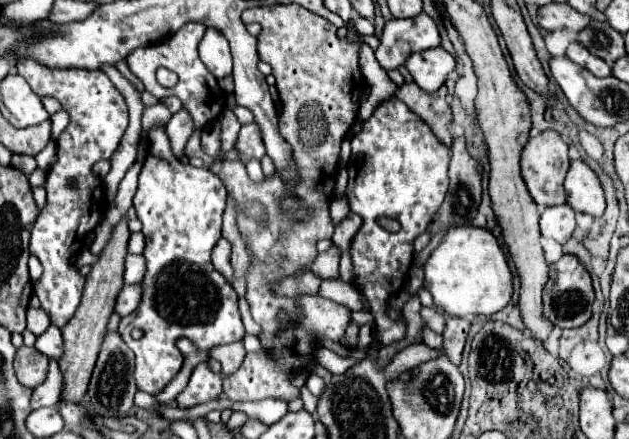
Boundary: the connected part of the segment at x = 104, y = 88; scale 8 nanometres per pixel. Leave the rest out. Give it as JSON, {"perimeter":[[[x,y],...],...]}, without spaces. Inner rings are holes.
{"perimeter":[[[21,59],[17,63],[17,73],[27,79],[39,97],[57,99],[71,119],[57,139],[57,163],[49,169],[45,185],[47,207],[41,211],[31,229],[29,245],[31,253],[37,255],[43,265],[43,275],[35,283],[35,293],[41,307],[51,315],[53,325],[63,327],[75,315],[85,287],[85,279],[71,261],[83,249],[85,235],[97,227],[103,215],[103,189],[101,181],[91,173],[91,167],[93,163],[113,155],[129,125],[129,115],[123,95],[99,69],[53,69],[33,59]],[[69,181],[75,181],[75,187],[71,187]]]}

